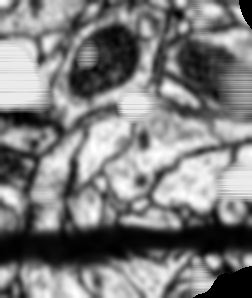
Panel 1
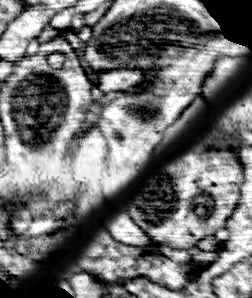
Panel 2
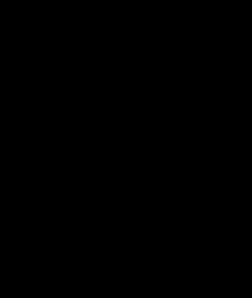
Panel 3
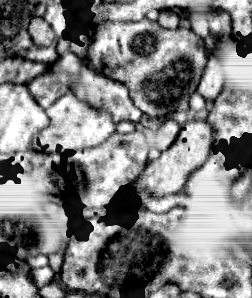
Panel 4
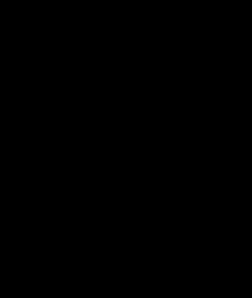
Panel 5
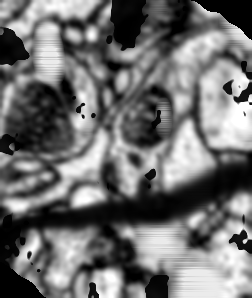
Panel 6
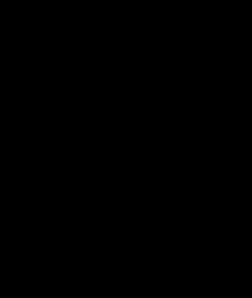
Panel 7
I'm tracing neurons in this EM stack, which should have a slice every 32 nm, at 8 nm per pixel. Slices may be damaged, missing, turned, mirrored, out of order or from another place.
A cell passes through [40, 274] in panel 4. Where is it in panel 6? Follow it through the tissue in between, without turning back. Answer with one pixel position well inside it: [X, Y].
[74, 34]

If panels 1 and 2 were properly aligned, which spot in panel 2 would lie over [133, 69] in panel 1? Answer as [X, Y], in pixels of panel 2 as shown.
[69, 91]

